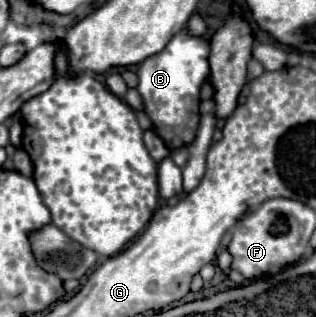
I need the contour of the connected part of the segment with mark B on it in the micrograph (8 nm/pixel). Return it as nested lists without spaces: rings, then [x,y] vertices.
[[[184,27],[172,43],[168,43],[160,53],[148,57],[138,67],[138,91],[144,99],[144,109],[154,121],[154,131],[162,137],[168,149],[186,147],[194,141],[200,121],[200,87],[210,77],[208,65],[210,43],[204,37],[194,37]]]

